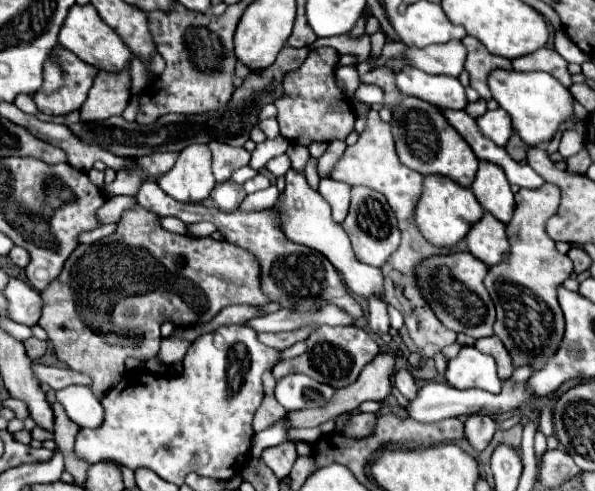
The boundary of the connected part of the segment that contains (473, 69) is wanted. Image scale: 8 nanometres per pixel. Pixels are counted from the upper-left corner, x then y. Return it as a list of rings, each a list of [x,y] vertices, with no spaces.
[[[465,36],[461,42],[465,44],[465,48],[469,52],[467,62],[465,62],[465,70],[469,72],[469,78],[471,78],[469,86],[473,90],[477,90],[483,100],[491,100],[491,90],[489,90],[489,84],[487,84],[487,78],[497,68],[511,70],[511,60],[489,54],[487,48],[473,36]]]

